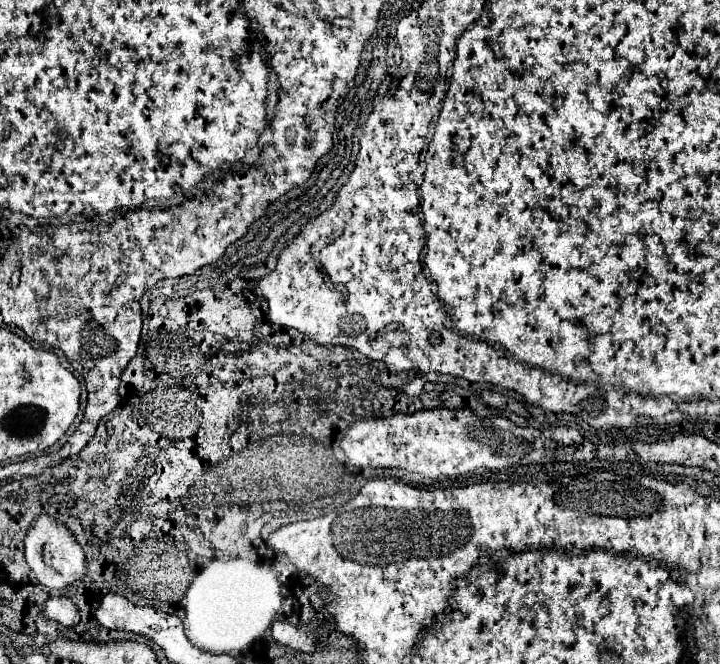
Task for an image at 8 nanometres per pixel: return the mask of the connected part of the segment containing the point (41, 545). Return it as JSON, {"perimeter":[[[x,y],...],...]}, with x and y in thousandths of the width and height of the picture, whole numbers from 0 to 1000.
{"perimeter":[[[56,776],[39,797],[39,806],[33,812],[33,842],[44,863],[50,866],[53,878],[75,890],[89,890],[97,881],[114,881],[122,863],[119,839],[114,833],[114,824],[100,809],[100,800],[86,788],[69,782],[67,776]]]}

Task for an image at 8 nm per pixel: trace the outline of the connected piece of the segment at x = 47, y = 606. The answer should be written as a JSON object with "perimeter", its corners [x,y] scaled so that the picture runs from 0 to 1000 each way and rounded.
{"perimeter":[[[72,899],[58,911],[58,926],[67,935],[78,935],[86,944],[103,944],[111,935],[111,923],[106,911],[94,899]]]}

